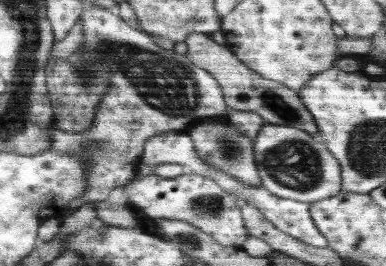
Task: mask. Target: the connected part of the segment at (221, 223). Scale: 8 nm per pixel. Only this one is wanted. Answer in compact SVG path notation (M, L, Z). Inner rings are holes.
M186 171L175 179L160 178L153 174L136 177L124 186L124 197L128 199L130 207L137 206L153 220L176 219L190 223L202 229L220 245L241 246L249 236L234 195L230 195L204 175Z

